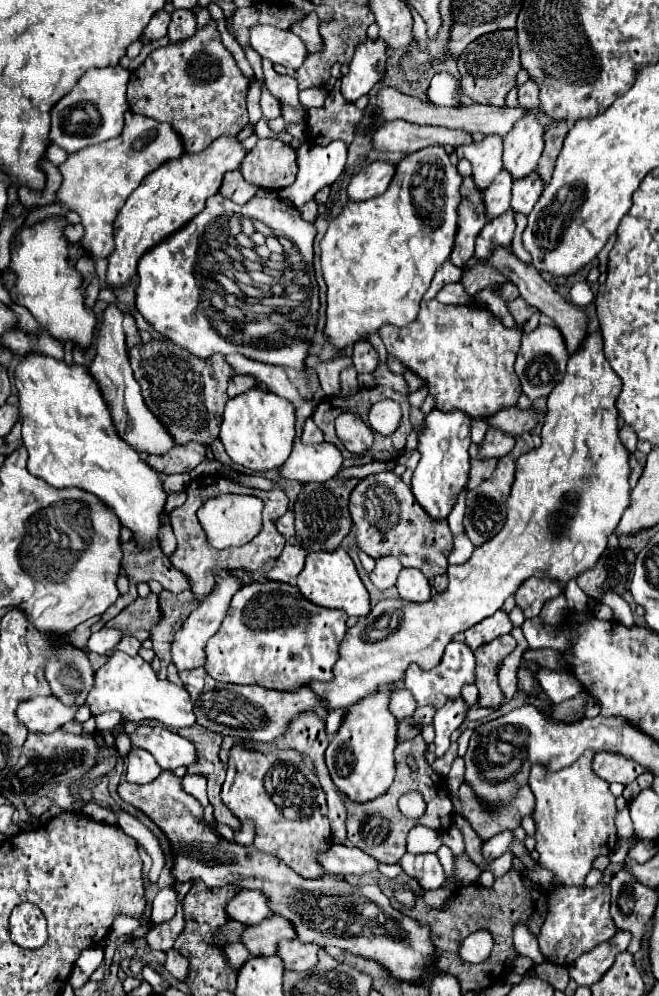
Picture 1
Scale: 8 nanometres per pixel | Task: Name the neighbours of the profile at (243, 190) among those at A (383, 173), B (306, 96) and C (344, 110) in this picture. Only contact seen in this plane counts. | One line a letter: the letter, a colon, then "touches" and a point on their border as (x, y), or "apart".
A: apart
B: apart
C: apart

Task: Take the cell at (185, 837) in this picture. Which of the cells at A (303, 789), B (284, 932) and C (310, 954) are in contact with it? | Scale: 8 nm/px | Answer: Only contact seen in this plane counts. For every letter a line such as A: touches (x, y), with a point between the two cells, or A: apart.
A: touches (286, 864)
B: touches (289, 921)
C: touches (307, 942)

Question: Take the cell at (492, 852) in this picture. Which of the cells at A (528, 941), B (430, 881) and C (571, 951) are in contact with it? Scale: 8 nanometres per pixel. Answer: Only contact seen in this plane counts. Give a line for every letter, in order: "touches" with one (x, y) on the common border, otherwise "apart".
A: apart
B: apart
C: apart

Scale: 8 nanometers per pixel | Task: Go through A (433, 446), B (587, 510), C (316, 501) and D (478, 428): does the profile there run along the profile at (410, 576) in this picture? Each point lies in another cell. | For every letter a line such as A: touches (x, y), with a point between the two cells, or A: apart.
A: apart
B: touches (417, 602)
C: apart
D: apart

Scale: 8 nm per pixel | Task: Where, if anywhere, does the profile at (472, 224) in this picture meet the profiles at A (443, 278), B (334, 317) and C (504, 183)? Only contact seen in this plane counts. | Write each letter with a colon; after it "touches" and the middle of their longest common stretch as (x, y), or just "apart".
A: touches (454, 264)
B: touches (457, 218)
C: touches (484, 207)

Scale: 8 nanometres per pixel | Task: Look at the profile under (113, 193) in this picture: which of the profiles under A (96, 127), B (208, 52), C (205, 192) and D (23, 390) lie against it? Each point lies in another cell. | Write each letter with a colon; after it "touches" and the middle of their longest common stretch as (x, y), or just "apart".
A: touches (105, 140)
B: touches (164, 122)
C: touches (132, 192)
D: apart

